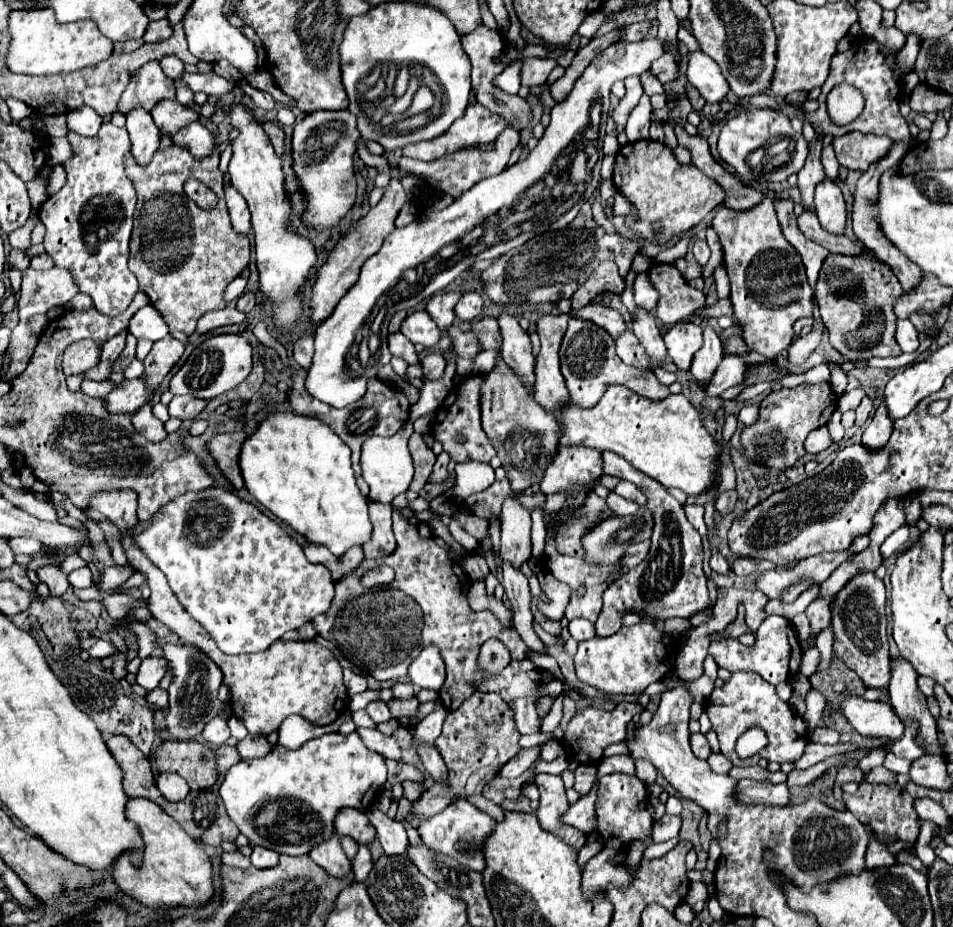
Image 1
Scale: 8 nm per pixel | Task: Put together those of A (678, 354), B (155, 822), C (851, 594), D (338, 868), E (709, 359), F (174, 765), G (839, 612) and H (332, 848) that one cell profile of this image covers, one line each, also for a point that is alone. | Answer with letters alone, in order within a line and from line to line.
A
B
C G
D H
E
F

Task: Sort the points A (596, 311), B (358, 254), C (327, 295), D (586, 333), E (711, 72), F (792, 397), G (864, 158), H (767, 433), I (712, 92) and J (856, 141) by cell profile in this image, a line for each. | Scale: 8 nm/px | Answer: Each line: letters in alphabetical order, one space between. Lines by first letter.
A
B C
D
E I
F H
G J

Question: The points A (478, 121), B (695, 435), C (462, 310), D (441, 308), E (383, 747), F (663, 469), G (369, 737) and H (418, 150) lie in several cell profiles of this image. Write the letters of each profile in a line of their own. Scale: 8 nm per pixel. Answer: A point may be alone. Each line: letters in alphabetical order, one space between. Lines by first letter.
A H
B F
C
D
E G

